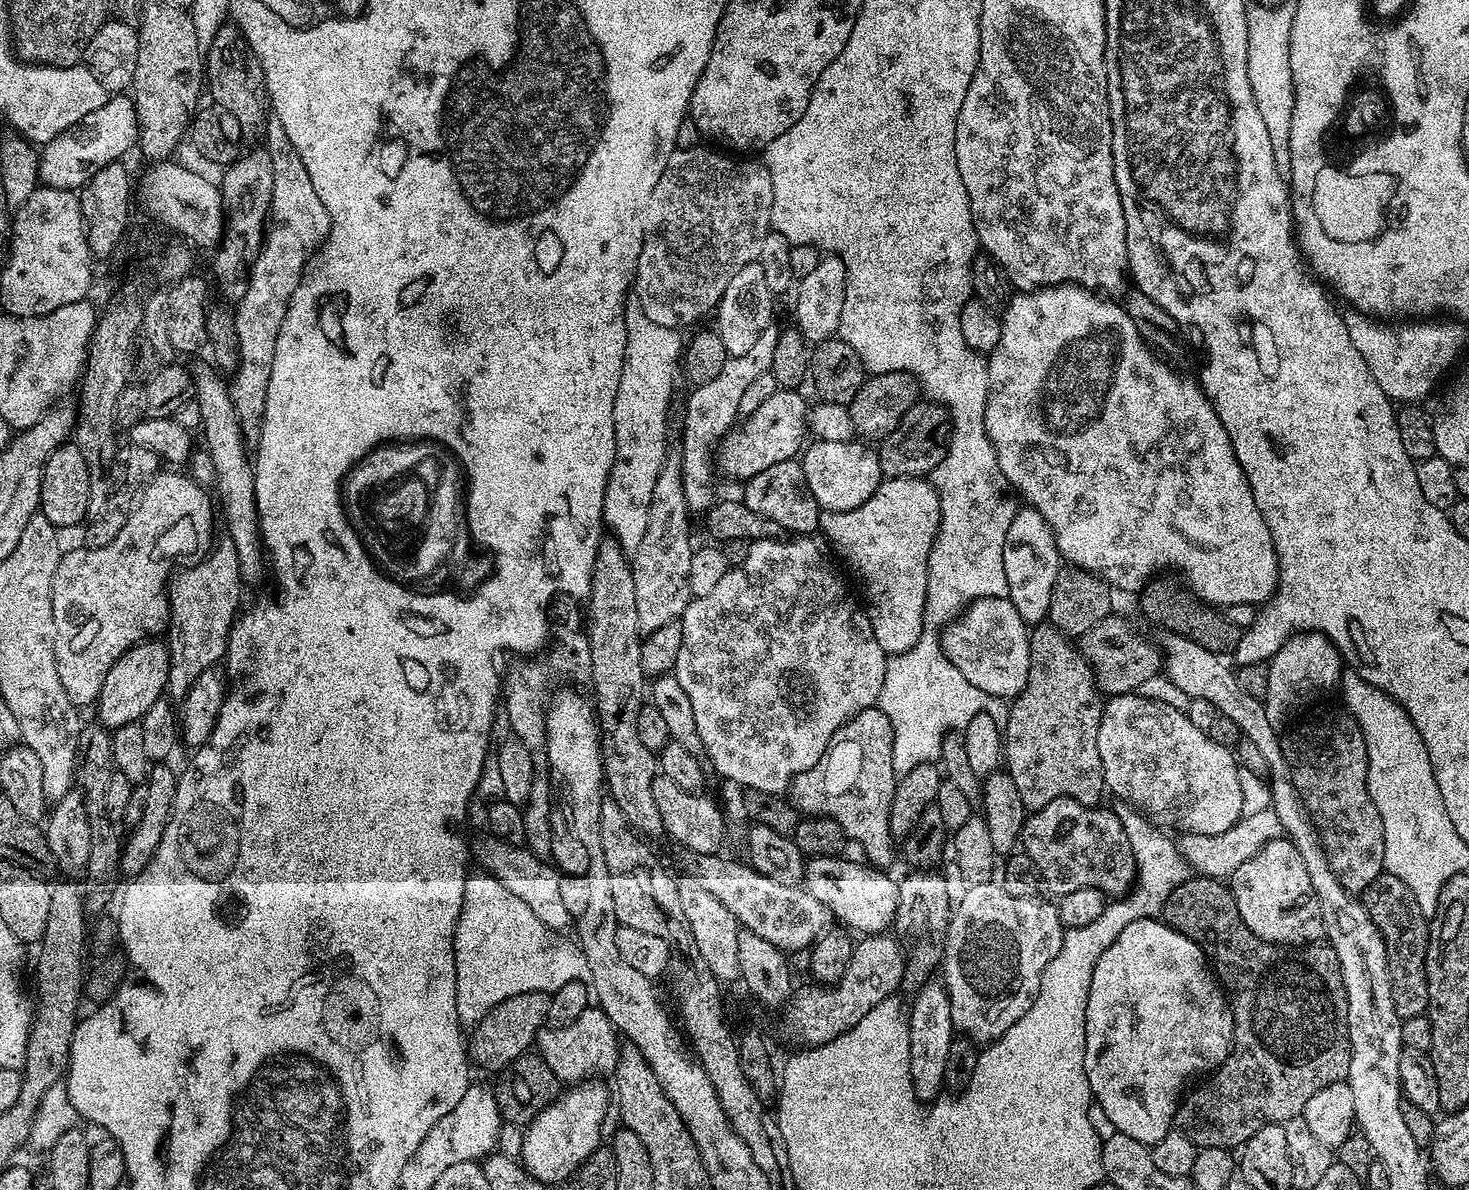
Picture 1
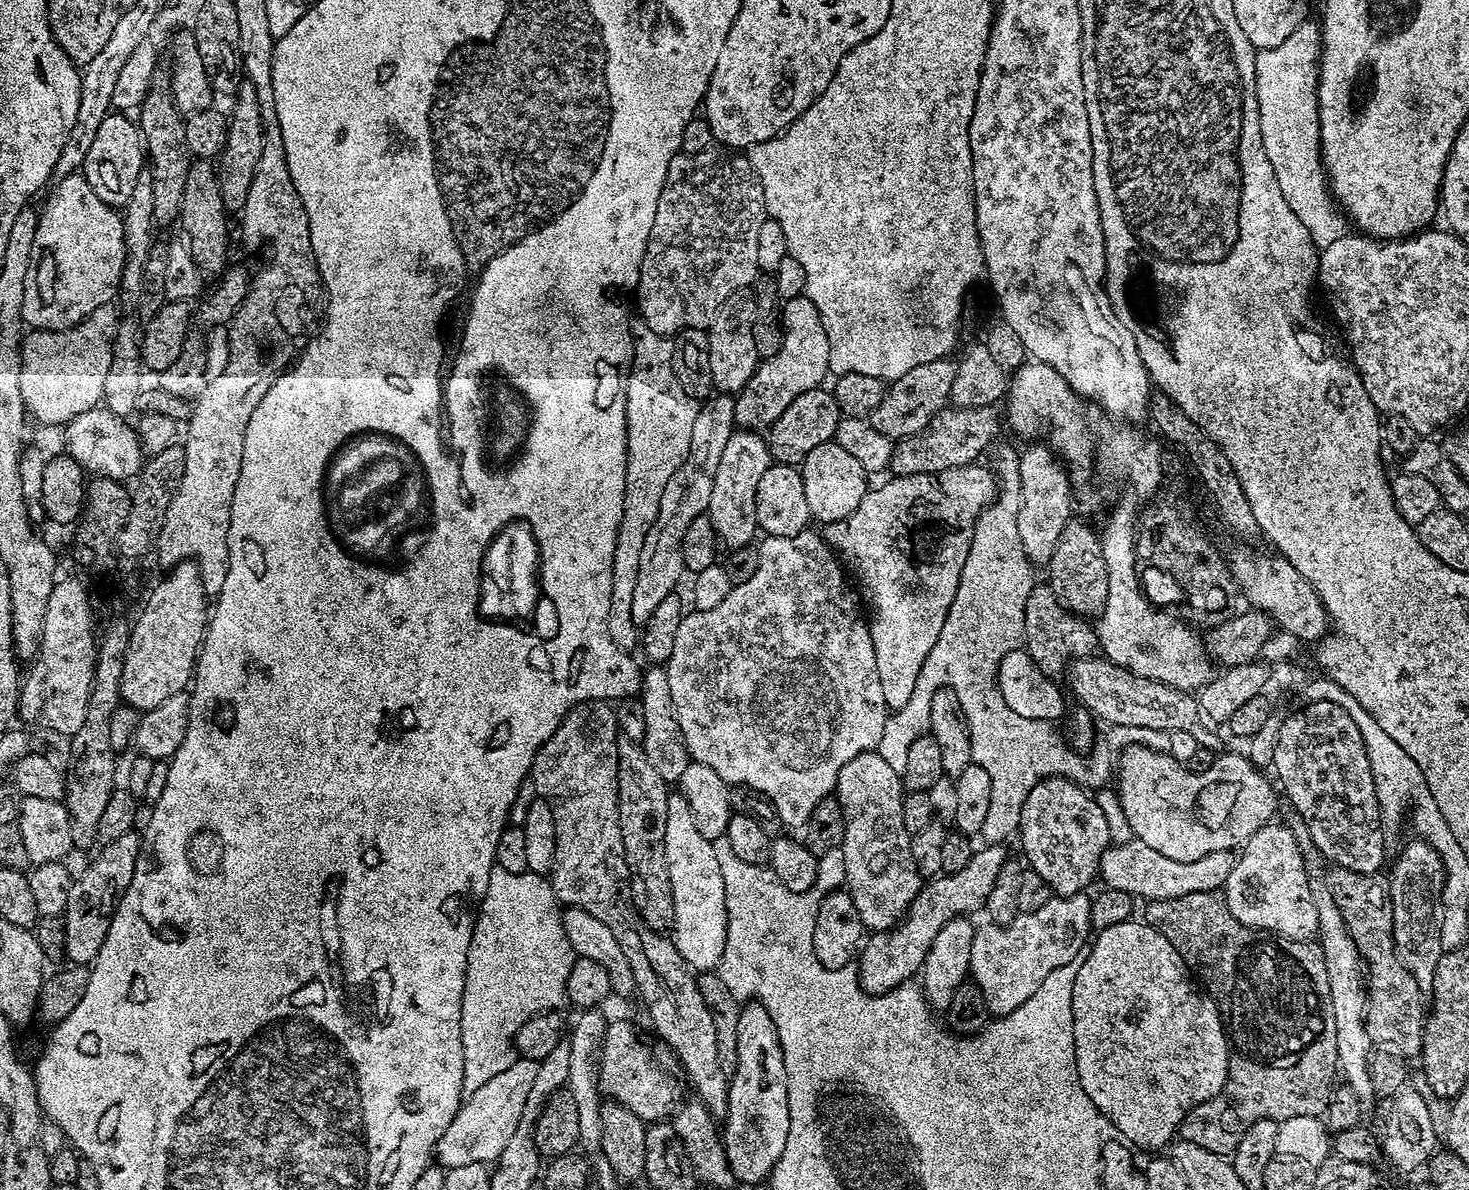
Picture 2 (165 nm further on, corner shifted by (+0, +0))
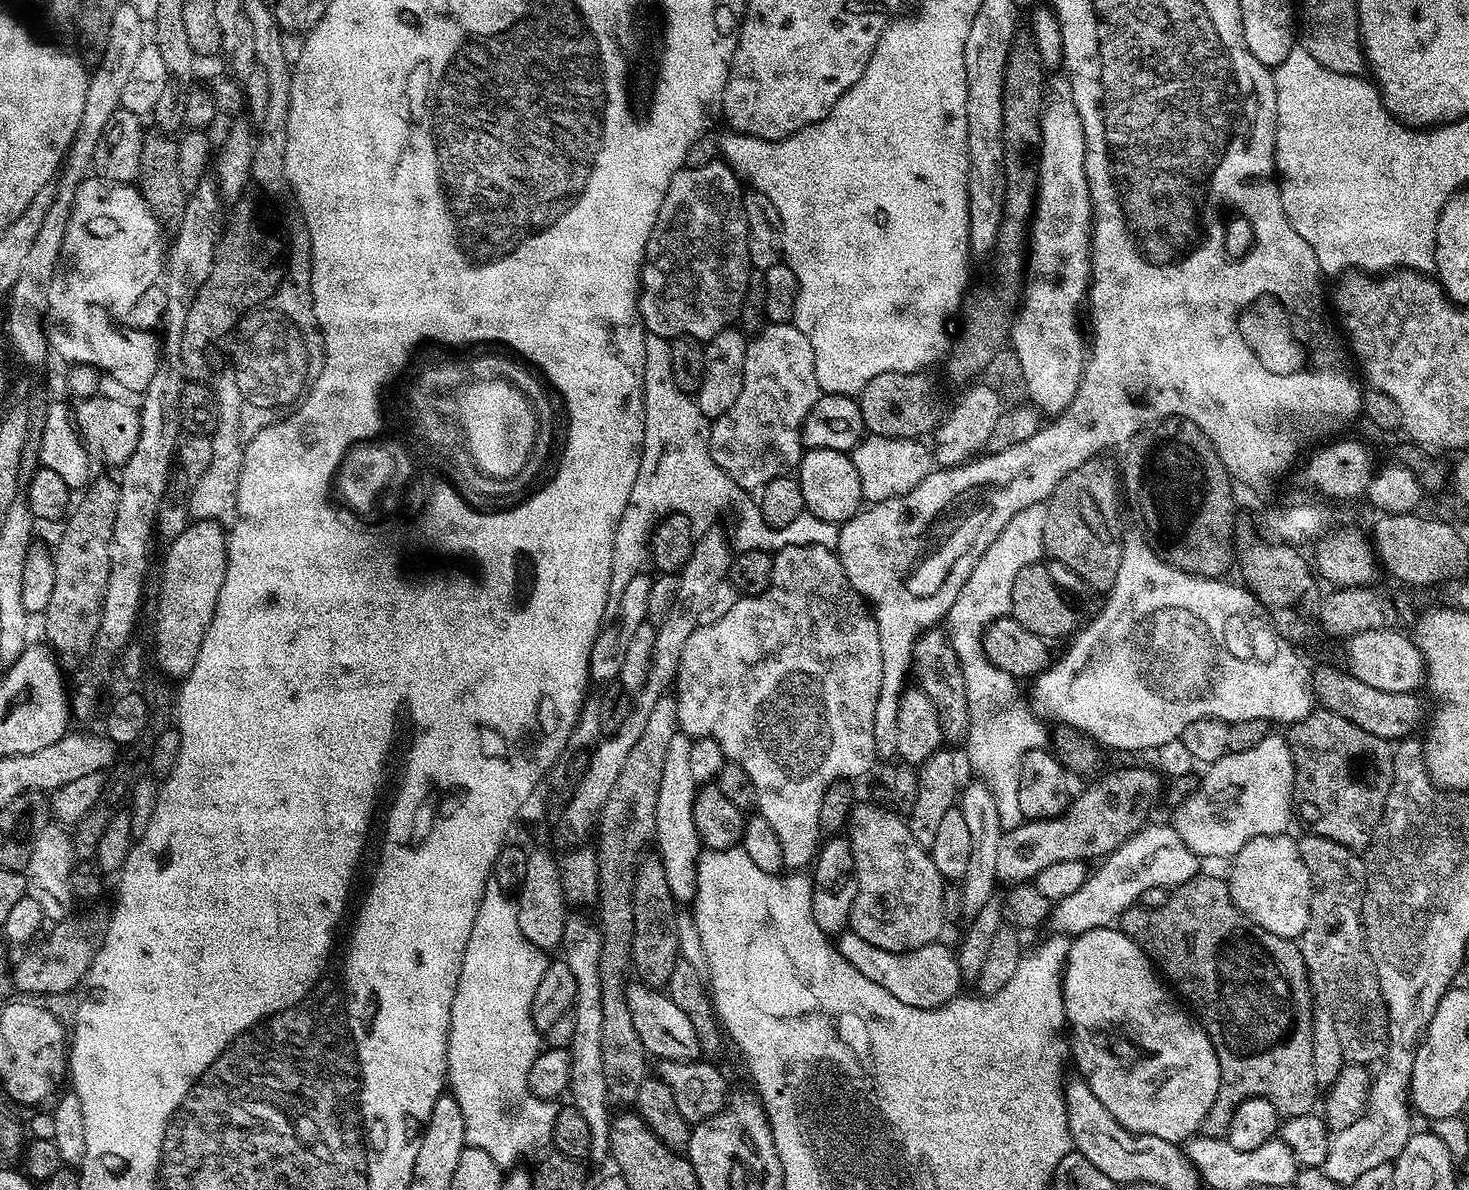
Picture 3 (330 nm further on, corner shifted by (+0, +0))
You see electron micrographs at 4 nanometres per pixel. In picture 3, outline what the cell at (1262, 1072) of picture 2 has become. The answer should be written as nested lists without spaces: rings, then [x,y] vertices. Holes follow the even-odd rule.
[[[1198,874],[1190,882],[1176,885],[1175,888],[1169,891],[1169,901],[1164,906],[1158,907],[1158,909],[1148,909],[1141,906],[1126,909],[1118,919],[1118,927],[1121,932],[1125,932],[1146,953],[1149,960],[1154,962],[1155,967],[1165,977],[1168,975],[1172,979],[1173,986],[1177,988],[1175,991],[1186,1001],[1187,1007],[1194,1013],[1195,1019],[1199,1020],[1200,1025],[1204,1027],[1204,1032],[1210,1038],[1220,1067],[1220,1089],[1214,1098],[1214,1106],[1210,1106],[1210,1110],[1202,1122],[1200,1132],[1206,1136],[1224,1138],[1228,1135],[1230,1118],[1234,1114],[1234,1110],[1242,1102],[1246,1102],[1250,1098],[1266,1098],[1284,1118],[1306,1115],[1313,1111],[1312,1103],[1315,1102],[1316,1092],[1318,1092],[1314,1072],[1314,1058],[1312,1057],[1312,1029],[1314,1027],[1312,1014],[1314,1014],[1314,1007],[1312,993],[1309,991],[1307,968],[1303,962],[1303,954],[1300,952],[1299,943],[1296,940],[1284,940],[1281,936],[1270,934],[1266,930],[1259,928],[1254,921],[1247,920],[1237,910],[1236,905],[1232,903],[1232,895],[1228,889],[1227,879],[1220,877],[1219,880],[1216,876],[1204,875]]]

